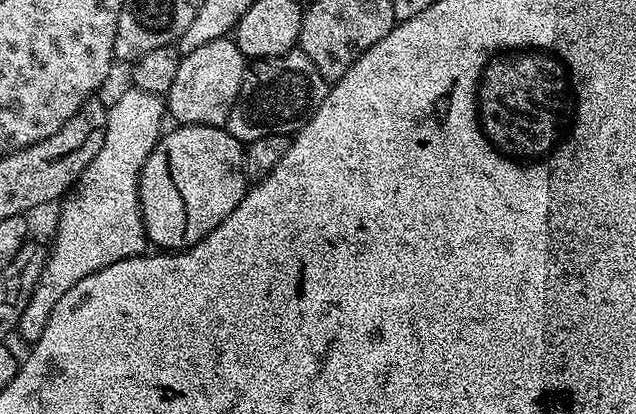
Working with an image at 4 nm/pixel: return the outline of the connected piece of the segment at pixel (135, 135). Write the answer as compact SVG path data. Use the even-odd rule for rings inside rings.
M128 87L110 105L103 147L81 175L71 194L73 197L69 196L59 206L60 230L56 233L56 242L50 245L48 264L18 326L18 337L22 340L27 343L38 340L54 303L58 303L74 283L82 283L86 275L94 275L94 271L102 271L102 267L110 267L110 263L141 256L147 250L144 248L149 248L140 210L140 172L150 151L154 151L161 139L164 121L166 101L158 93Z

